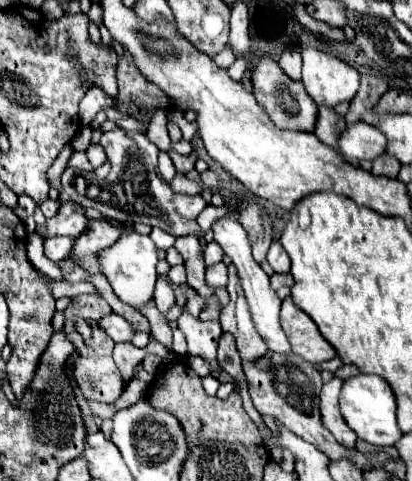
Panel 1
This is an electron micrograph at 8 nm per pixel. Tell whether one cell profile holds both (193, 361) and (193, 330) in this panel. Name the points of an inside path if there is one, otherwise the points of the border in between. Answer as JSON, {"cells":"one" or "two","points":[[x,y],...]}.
{"cells":"two","points":[[187,355],[200,356],[204,358],[206,361],[208,361],[212,369],[211,374]]}

